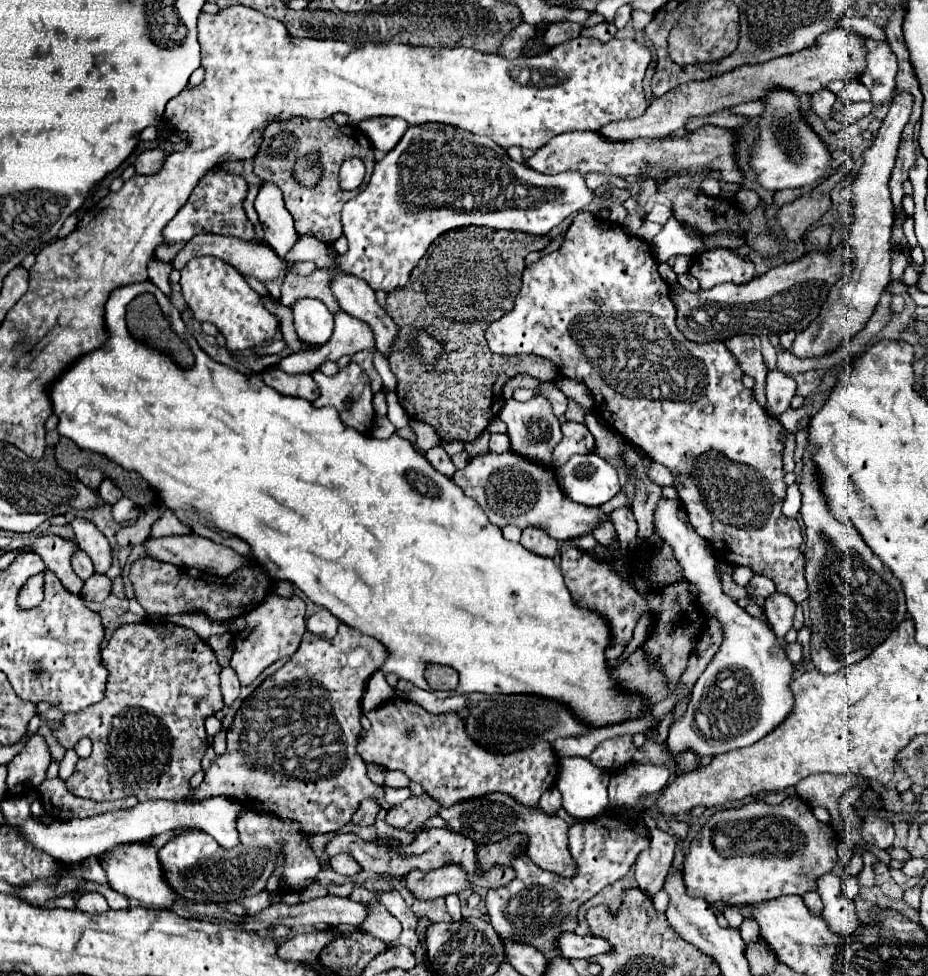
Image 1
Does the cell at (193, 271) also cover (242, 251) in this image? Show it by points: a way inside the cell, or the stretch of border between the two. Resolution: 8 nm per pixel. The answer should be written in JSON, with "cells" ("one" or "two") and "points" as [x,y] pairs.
{"cells":"two","points":[[181,271],[192,258],[210,255],[217,256],[224,260],[224,262],[228,262],[228,264],[234,266],[244,276]]}

